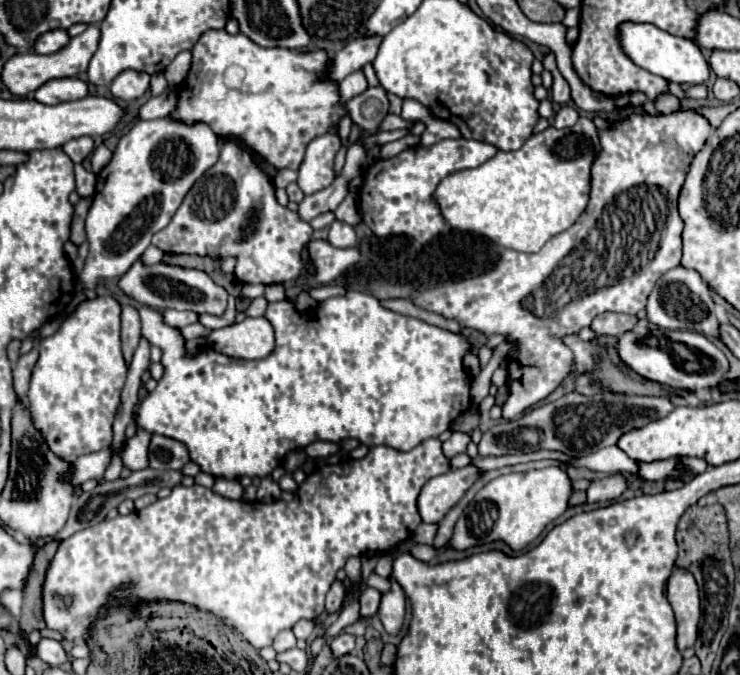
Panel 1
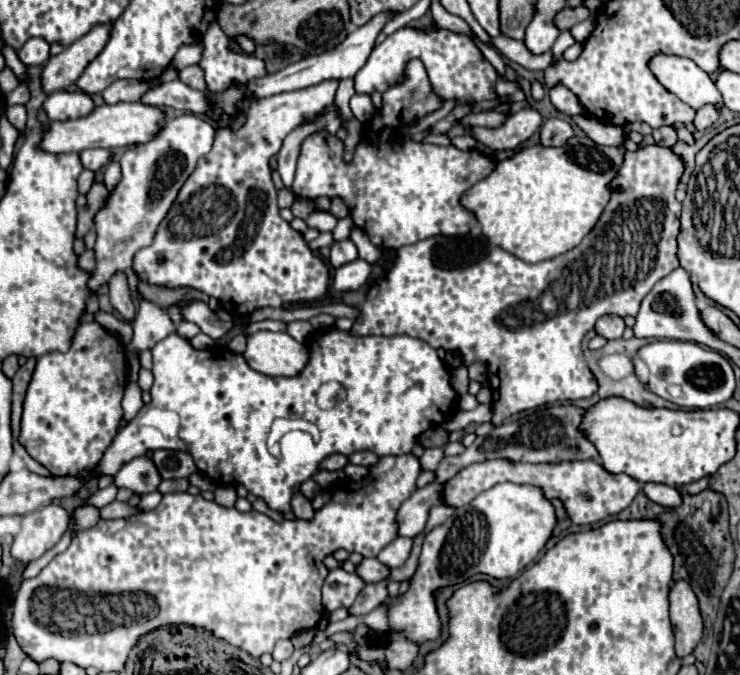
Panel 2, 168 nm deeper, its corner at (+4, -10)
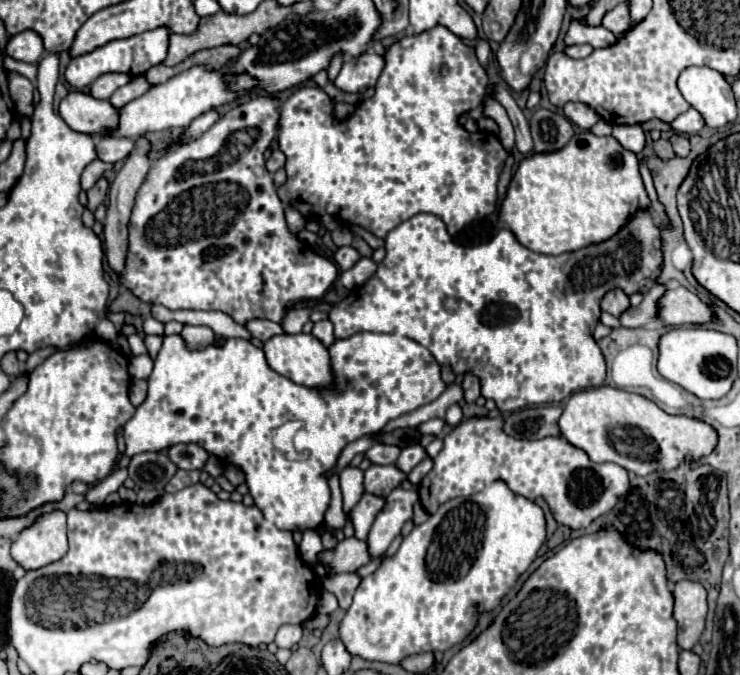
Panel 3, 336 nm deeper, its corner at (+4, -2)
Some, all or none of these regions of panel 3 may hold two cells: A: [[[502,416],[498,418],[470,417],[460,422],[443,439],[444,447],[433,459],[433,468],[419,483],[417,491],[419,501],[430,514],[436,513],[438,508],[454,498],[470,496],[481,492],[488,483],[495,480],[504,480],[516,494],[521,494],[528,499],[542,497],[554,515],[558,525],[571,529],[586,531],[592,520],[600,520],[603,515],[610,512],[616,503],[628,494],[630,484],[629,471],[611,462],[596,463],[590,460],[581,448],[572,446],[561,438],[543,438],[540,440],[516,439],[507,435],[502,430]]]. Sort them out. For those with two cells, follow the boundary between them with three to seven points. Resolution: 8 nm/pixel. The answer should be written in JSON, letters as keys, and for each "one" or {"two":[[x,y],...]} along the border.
{"A":"one"}

